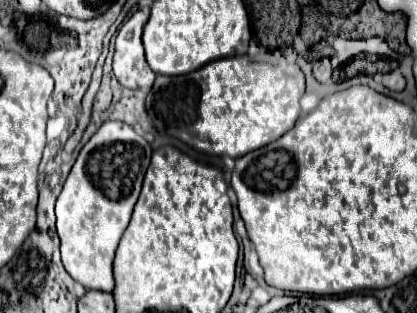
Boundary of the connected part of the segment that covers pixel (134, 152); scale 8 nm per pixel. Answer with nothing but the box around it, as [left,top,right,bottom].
[56,121,152,293]

